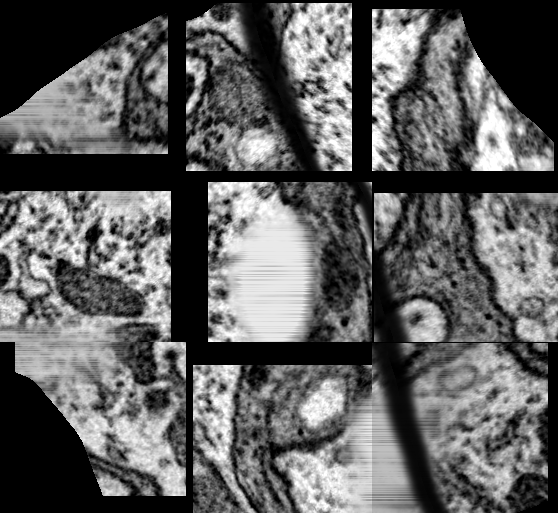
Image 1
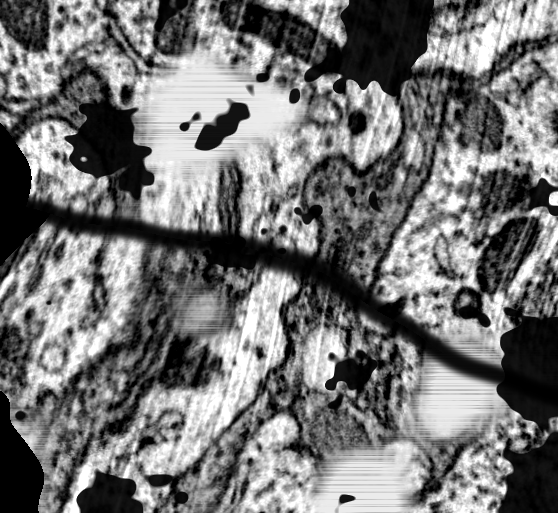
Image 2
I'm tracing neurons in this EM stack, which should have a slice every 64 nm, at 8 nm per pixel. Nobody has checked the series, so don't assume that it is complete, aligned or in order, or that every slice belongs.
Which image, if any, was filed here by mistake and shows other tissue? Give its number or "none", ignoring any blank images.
none

